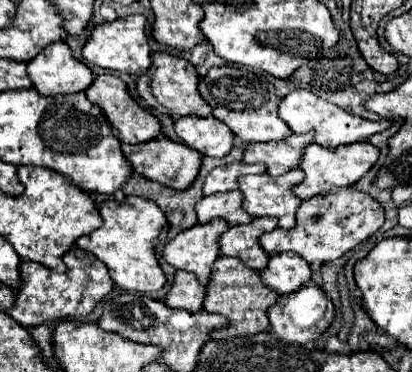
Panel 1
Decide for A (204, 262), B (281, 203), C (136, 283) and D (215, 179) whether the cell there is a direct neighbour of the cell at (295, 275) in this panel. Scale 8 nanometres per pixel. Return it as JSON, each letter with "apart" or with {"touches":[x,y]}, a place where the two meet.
{"A":"apart","B":"apart","C":"apart","D":"apart"}

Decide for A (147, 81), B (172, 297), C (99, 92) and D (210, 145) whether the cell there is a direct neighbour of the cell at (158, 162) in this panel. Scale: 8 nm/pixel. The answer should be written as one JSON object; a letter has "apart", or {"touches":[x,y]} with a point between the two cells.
{"A":"apart","B":"apart","C":{"touches":[140,142]},"D":{"touches":[192,148]}}

